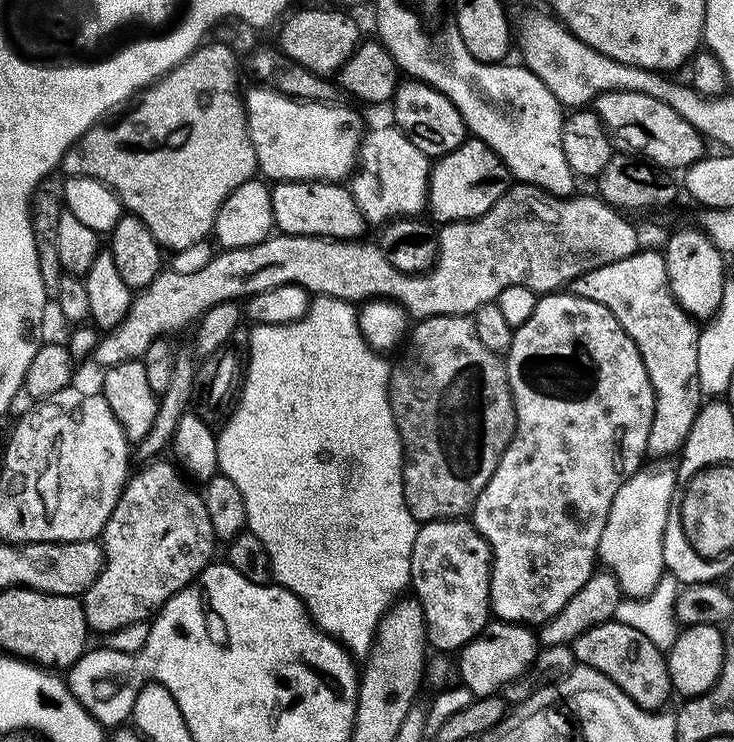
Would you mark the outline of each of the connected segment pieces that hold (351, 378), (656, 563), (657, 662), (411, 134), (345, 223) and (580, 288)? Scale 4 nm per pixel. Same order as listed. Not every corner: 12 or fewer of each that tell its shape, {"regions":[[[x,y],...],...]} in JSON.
{"regions":[[[349,301],[252,328],[219,429],[272,579],[367,657],[418,522]],[[668,460],[615,494],[597,557],[631,599],[666,570]],[[615,618],[570,645],[650,714],[674,693],[665,649]],[[408,78],[390,101],[395,127],[429,158],[466,139],[454,102]],[[330,180],[271,185],[286,236],[358,240],[366,221],[351,187]],[[663,255],[573,280],[630,334],[656,399],[647,455],[684,447],[702,403],[701,325]]]}

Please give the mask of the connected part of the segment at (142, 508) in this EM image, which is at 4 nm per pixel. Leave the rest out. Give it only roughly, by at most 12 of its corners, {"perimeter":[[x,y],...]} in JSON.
{"perimeter":[[164,458],[131,473],[84,591],[93,633],[151,621],[218,547]]}

